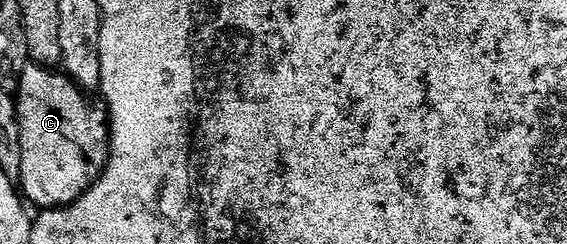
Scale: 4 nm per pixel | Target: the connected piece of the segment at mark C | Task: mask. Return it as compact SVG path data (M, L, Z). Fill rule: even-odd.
M29 65L21 73L16 101L22 125L22 173L18 183L23 198L31 206L33 203L36 207L44 207L40 209L64 209L75 204L108 166L110 131L105 126L105 116L96 115L95 109L88 104L88 99L89 96L59 70Z

